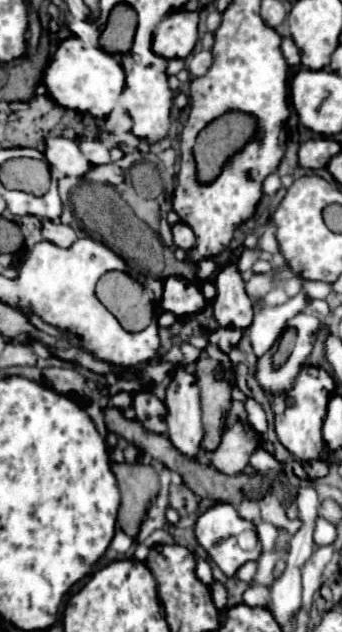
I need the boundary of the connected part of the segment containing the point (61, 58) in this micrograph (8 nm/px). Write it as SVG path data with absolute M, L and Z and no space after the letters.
M73 36L63 40L55 50L51 62L43 72L43 84L57 104L69 110L91 114L95 118L103 118L115 108L115 102L125 88L125 74L121 70L121 64L111 54L99 48L85 48L83 42Z

